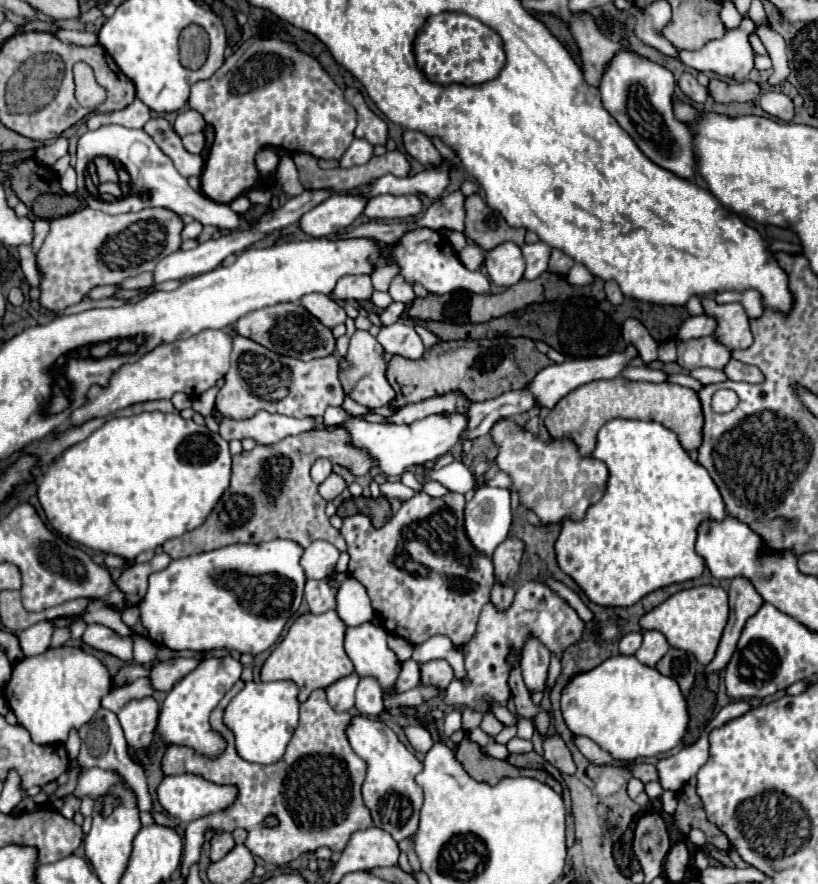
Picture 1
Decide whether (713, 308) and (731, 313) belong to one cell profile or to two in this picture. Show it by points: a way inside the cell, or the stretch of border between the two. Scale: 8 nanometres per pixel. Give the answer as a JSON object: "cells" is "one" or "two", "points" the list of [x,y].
{"cells":"one","points":[[722,310]]}

